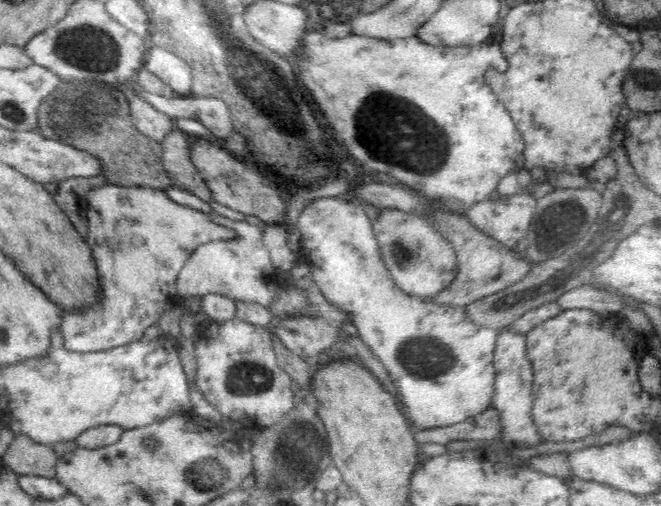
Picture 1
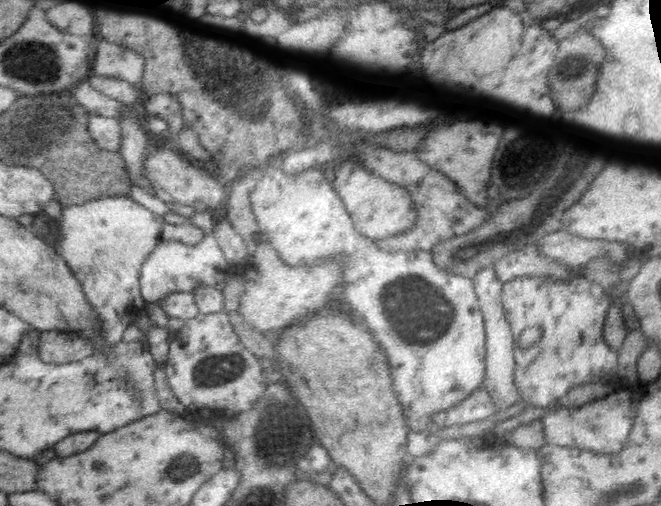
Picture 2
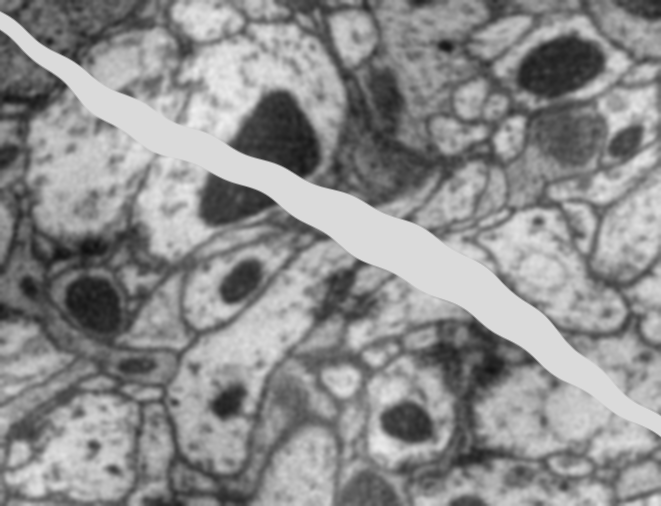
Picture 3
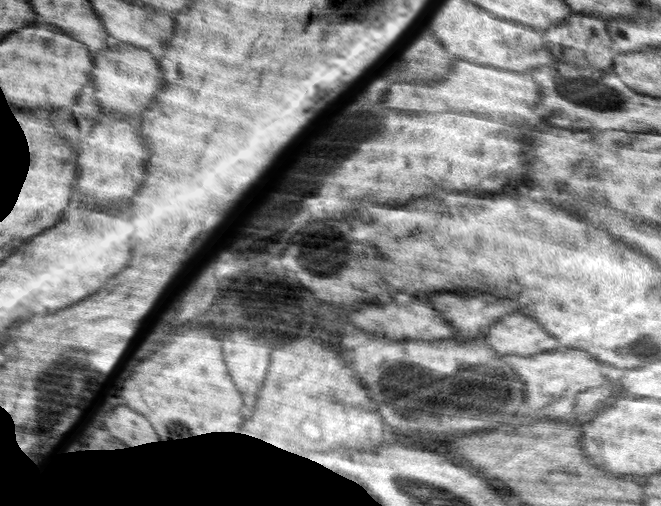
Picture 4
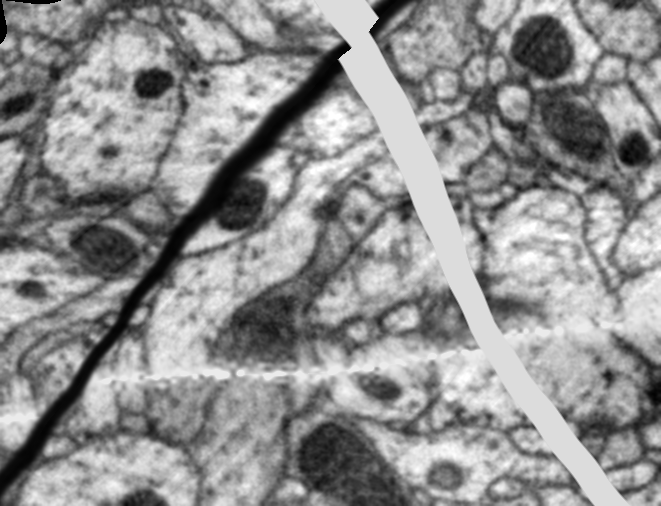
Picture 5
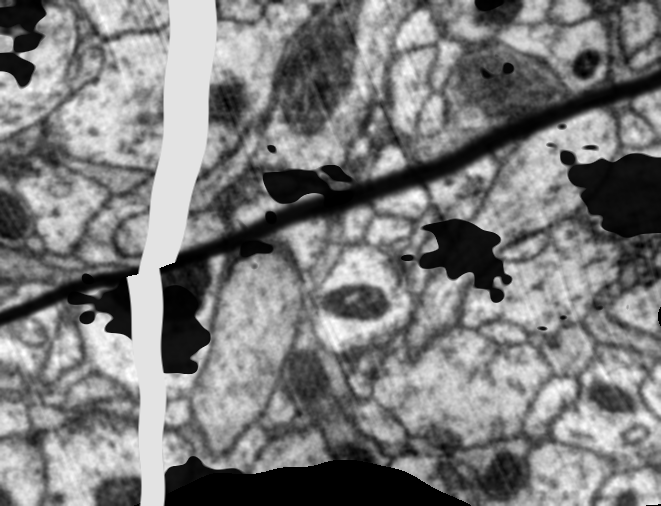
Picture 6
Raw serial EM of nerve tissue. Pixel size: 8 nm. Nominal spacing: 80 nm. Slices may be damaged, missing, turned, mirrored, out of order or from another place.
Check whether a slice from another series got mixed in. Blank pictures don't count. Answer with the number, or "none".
4

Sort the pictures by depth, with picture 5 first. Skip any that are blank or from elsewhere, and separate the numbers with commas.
5, 3, 1, 2, 6

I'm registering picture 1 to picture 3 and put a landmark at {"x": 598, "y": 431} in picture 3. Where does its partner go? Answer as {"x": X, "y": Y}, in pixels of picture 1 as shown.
{"x": 74, "y": 408}

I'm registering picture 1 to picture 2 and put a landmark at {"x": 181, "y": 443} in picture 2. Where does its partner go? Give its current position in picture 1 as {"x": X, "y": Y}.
{"x": 207, "y": 450}

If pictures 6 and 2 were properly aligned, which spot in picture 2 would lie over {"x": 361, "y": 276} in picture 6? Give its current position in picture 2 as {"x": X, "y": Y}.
{"x": 207, "y": 346}

